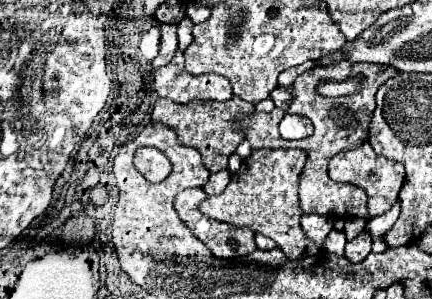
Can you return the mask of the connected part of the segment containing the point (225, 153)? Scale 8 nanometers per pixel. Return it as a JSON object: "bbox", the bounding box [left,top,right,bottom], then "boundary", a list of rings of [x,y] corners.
{"bbox":[152,95,256,173],"boundary":[[[236,95],[230,101],[190,101],[190,105],[178,105],[170,99],[158,99],[152,111],[152,121],[164,123],[176,131],[178,141],[186,147],[196,147],[202,155],[202,163],[210,173],[218,173],[228,167],[228,157],[236,151],[238,143],[246,139],[246,133],[238,127],[238,121],[250,117],[256,107]]]}

